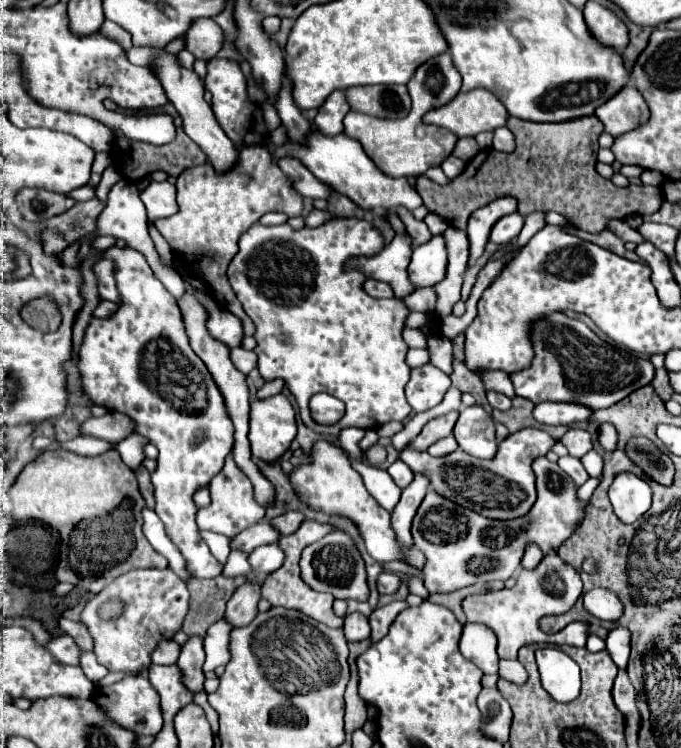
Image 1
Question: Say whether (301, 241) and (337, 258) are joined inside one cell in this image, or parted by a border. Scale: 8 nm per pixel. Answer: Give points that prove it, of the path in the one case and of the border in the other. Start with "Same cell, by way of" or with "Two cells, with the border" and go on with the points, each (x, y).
Same cell, by way of (334, 257)

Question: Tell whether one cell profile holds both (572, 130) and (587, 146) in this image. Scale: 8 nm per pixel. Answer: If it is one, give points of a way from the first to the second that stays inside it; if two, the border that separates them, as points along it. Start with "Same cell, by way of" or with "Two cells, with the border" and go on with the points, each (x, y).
Same cell, by way of (587, 145)

